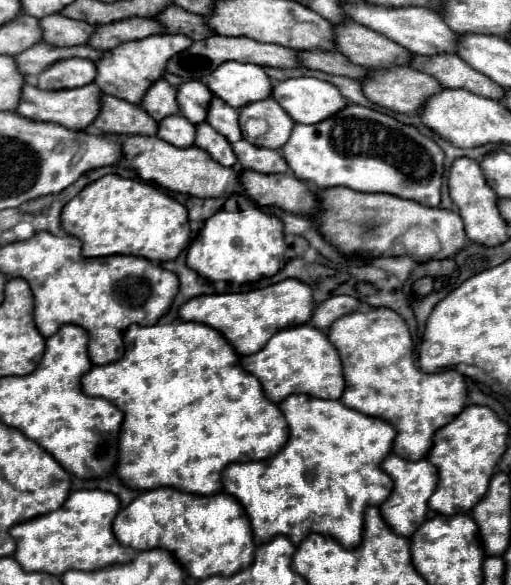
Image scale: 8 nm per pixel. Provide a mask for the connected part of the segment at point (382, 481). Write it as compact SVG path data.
M289 395L279 407L289 423L291 435L287 445L275 457L263 461L229 463L223 473L223 489L245 507L257 543L267 543L275 535L287 535L293 545L299 545L309 533L321 533L337 539L345 549L359 547L365 509L369 503L379 507L393 491L393 479L381 469L381 463L393 449L395 427L389 421L349 409L341 401L309 395Z

